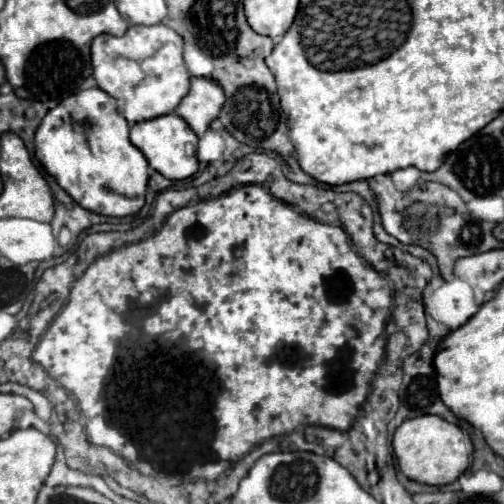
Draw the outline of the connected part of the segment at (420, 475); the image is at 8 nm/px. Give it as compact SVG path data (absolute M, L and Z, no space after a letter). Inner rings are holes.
M418 416L404 420L402 426L394 432L394 454L398 458L400 472L416 482L430 486L446 486L452 484L472 460L472 440L458 426L442 420L440 416Z

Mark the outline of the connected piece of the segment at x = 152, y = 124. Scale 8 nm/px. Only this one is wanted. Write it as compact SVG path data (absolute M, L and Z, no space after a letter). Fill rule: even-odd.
M164 114L130 128L130 142L146 156L150 166L170 180L184 180L198 170L196 156L186 156L186 144L198 144L198 136L178 114Z

